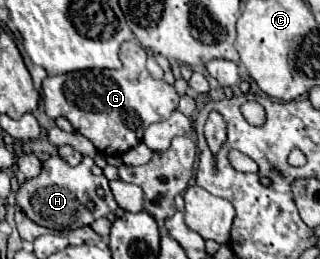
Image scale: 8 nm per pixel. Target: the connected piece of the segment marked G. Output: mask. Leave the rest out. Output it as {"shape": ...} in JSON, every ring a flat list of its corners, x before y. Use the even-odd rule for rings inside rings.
{"shape":[[134,40,124,42,120,46,120,60,124,64,120,70,78,70,60,76,48,76,42,82,46,114,50,118,58,118,58,116,66,118,74,126,74,130,84,134,88,140,92,140,92,144,104,156,122,156,124,152,128,152,130,148,142,142,142,134,150,124,166,120,178,108,178,94,174,86,168,84,166,80,154,78,146,70,146,52,138,42]]}

